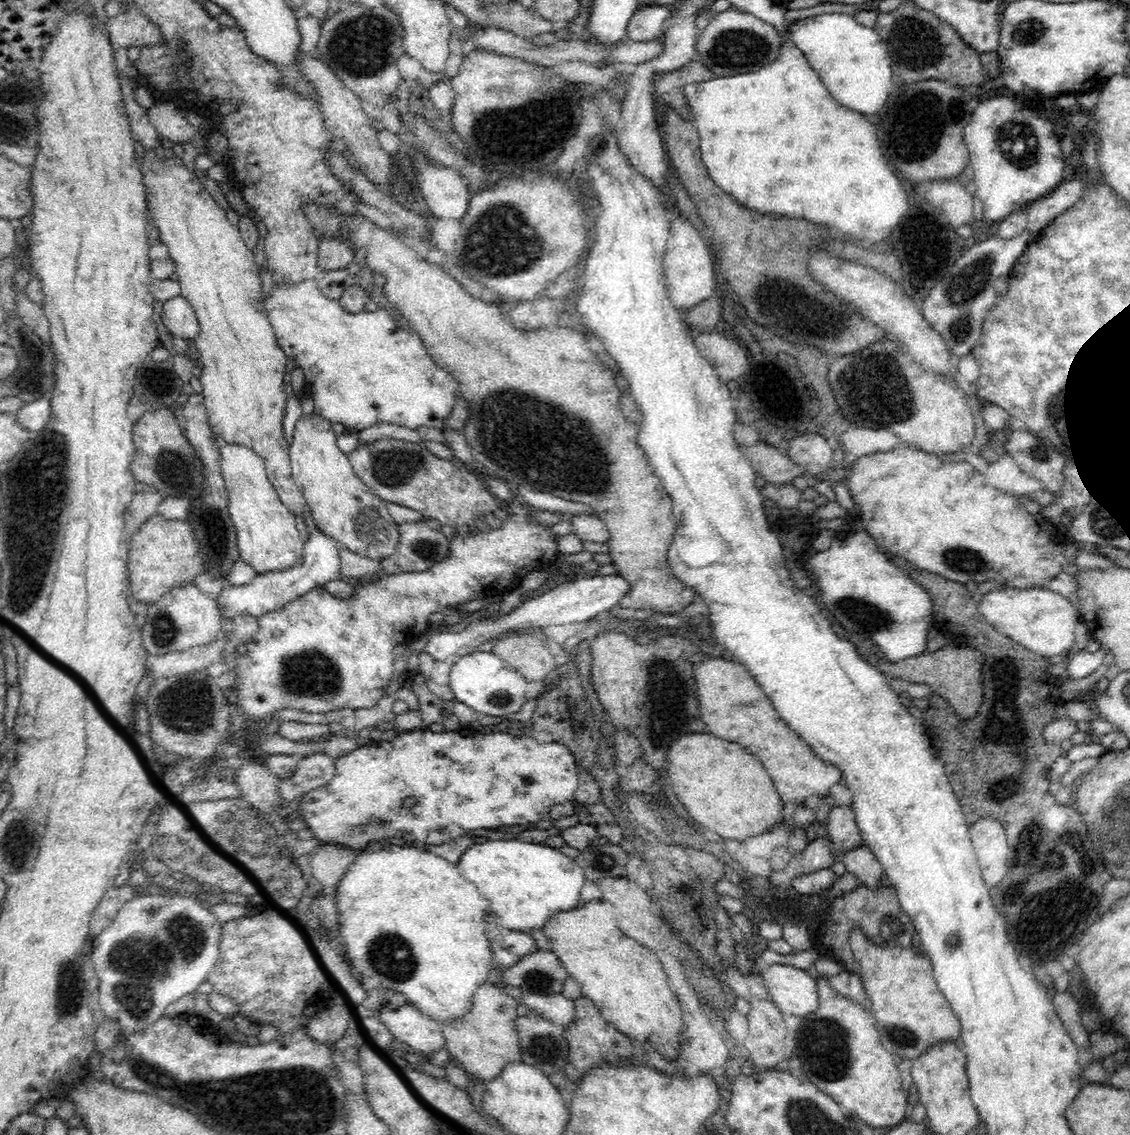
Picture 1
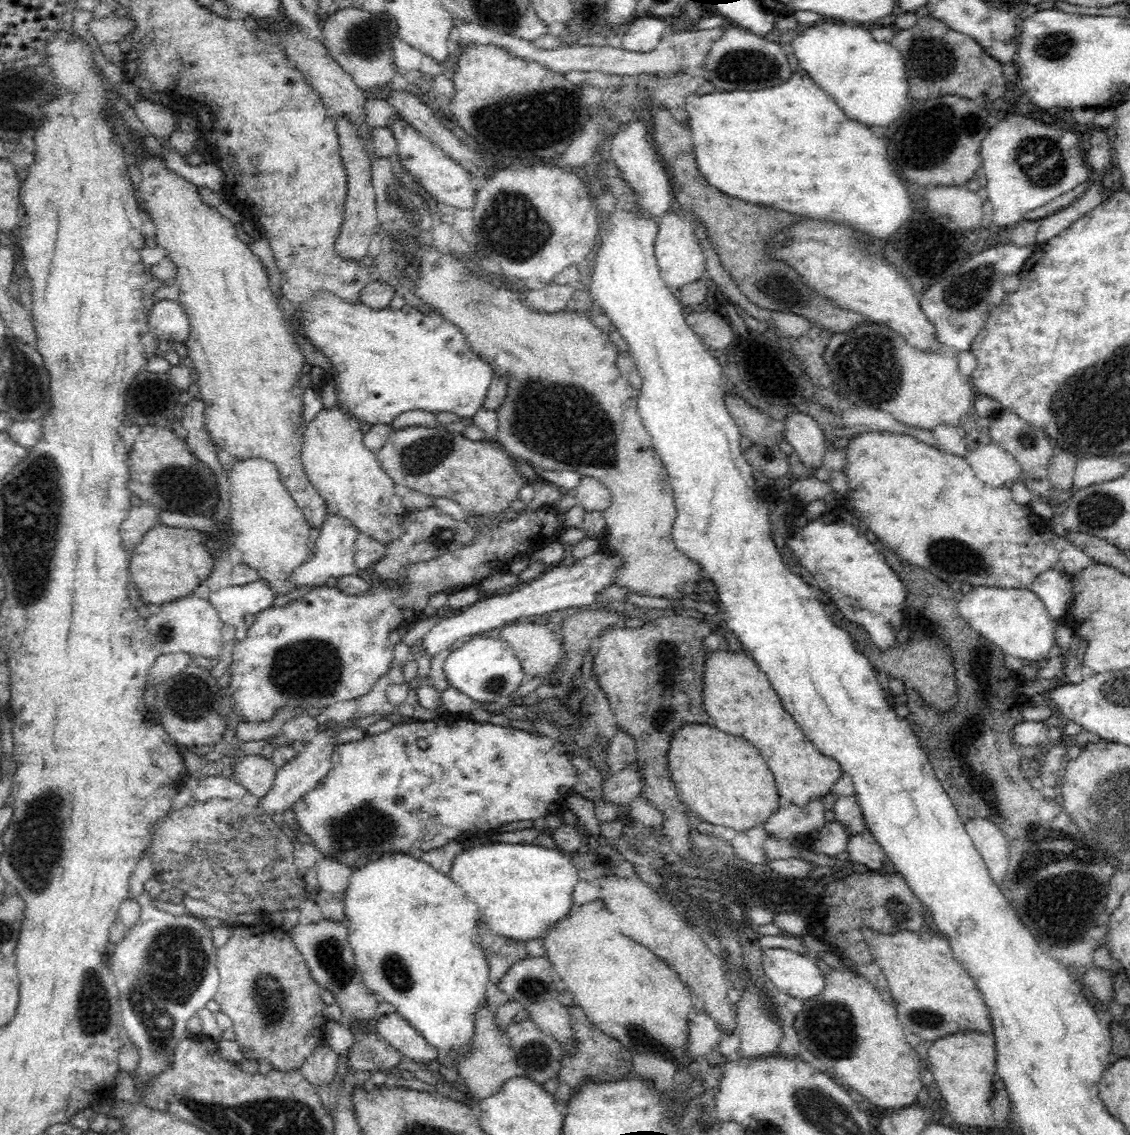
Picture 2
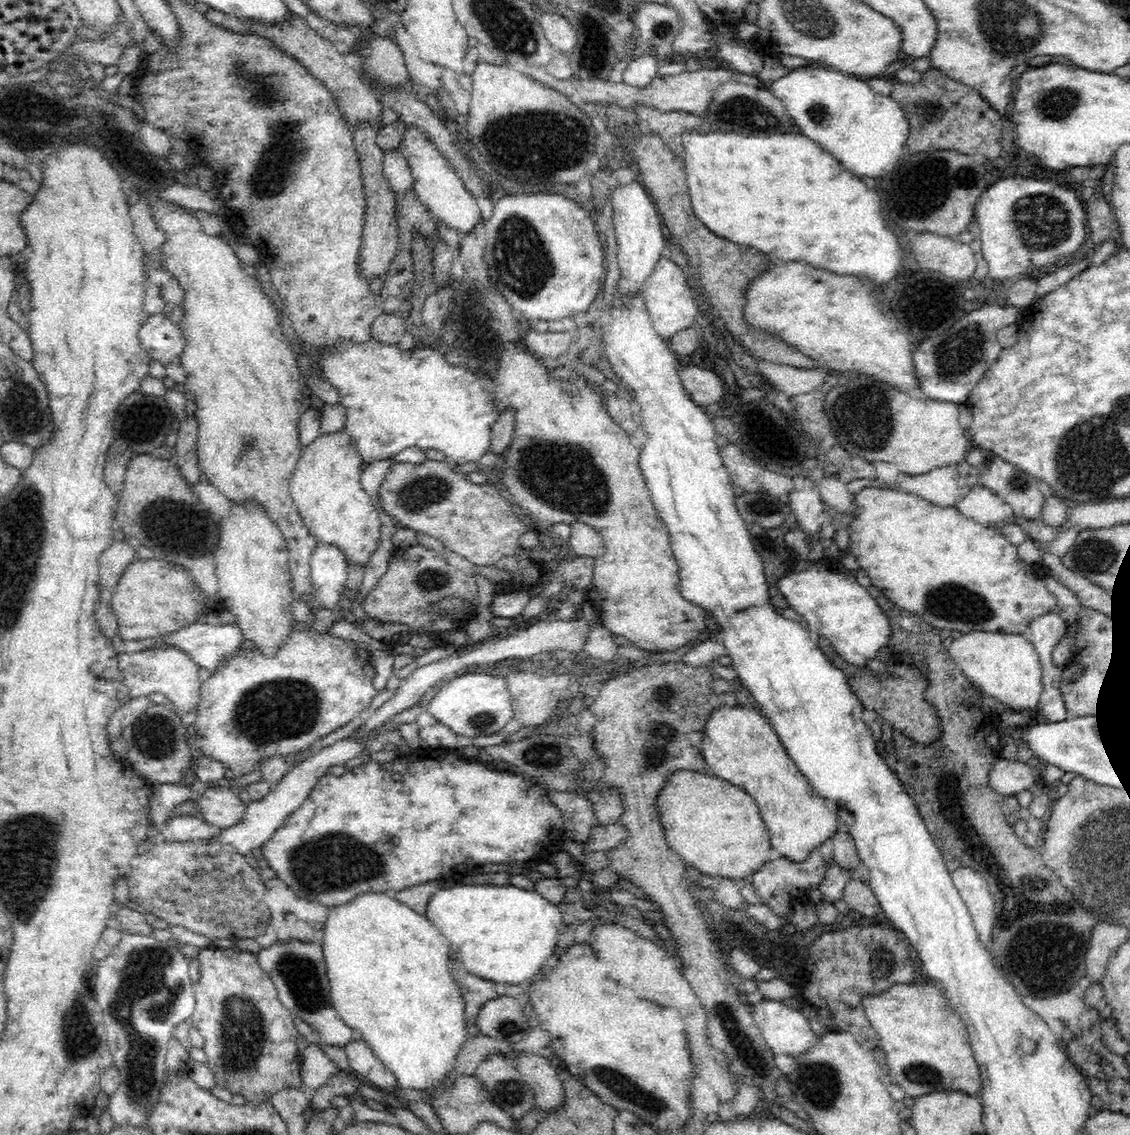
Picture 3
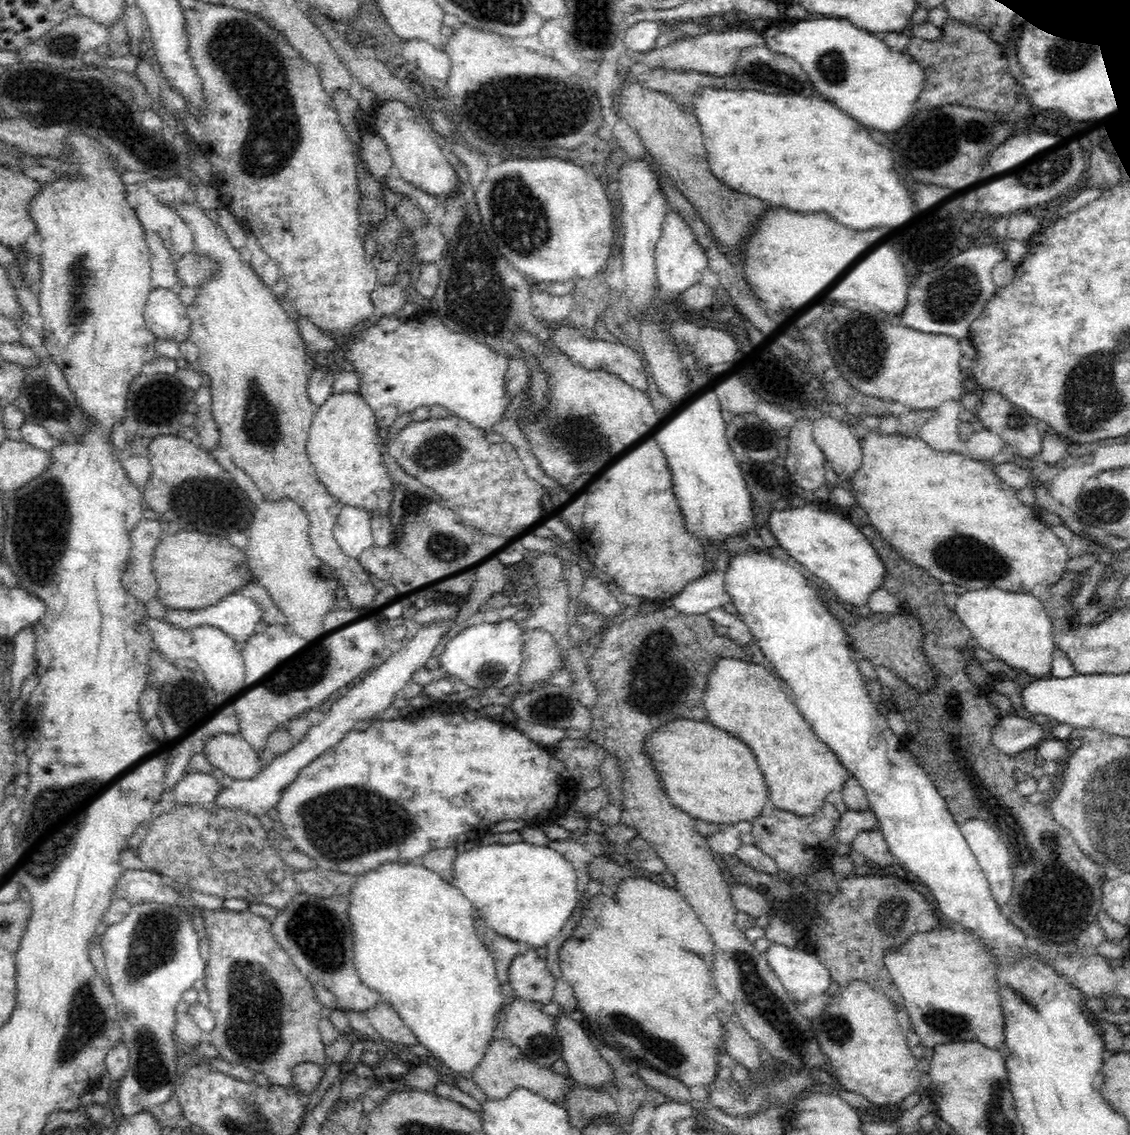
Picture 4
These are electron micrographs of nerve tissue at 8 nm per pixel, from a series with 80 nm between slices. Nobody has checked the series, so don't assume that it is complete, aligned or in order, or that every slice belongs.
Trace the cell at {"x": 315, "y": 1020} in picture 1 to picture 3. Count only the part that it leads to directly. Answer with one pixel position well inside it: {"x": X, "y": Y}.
{"x": 288, "y": 1103}

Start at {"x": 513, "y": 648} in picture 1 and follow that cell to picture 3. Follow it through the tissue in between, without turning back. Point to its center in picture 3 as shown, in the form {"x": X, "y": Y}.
{"x": 534, "y": 702}

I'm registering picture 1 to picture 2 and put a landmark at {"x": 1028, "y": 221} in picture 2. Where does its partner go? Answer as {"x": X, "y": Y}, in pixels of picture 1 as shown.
{"x": 1015, "y": 214}

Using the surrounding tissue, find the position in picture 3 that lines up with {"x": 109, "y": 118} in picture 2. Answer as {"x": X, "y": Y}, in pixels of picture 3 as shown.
{"x": 112, "y": 141}

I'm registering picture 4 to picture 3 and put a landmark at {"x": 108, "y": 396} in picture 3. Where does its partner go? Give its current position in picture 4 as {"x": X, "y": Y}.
{"x": 120, "y": 379}

